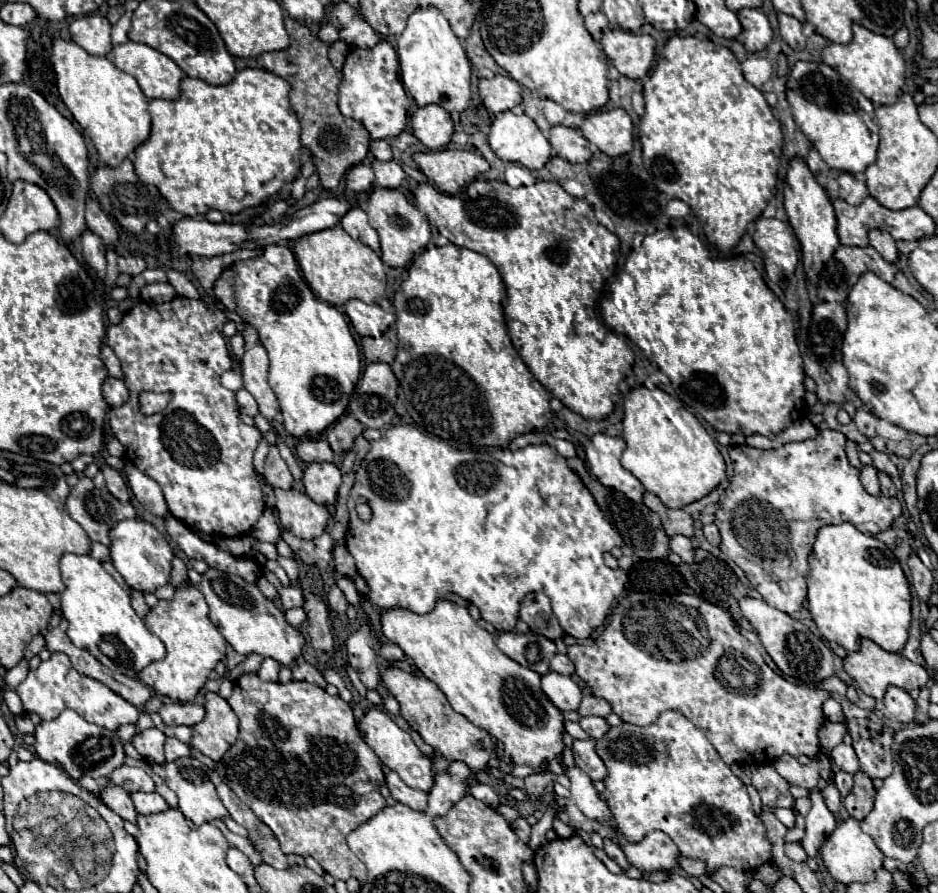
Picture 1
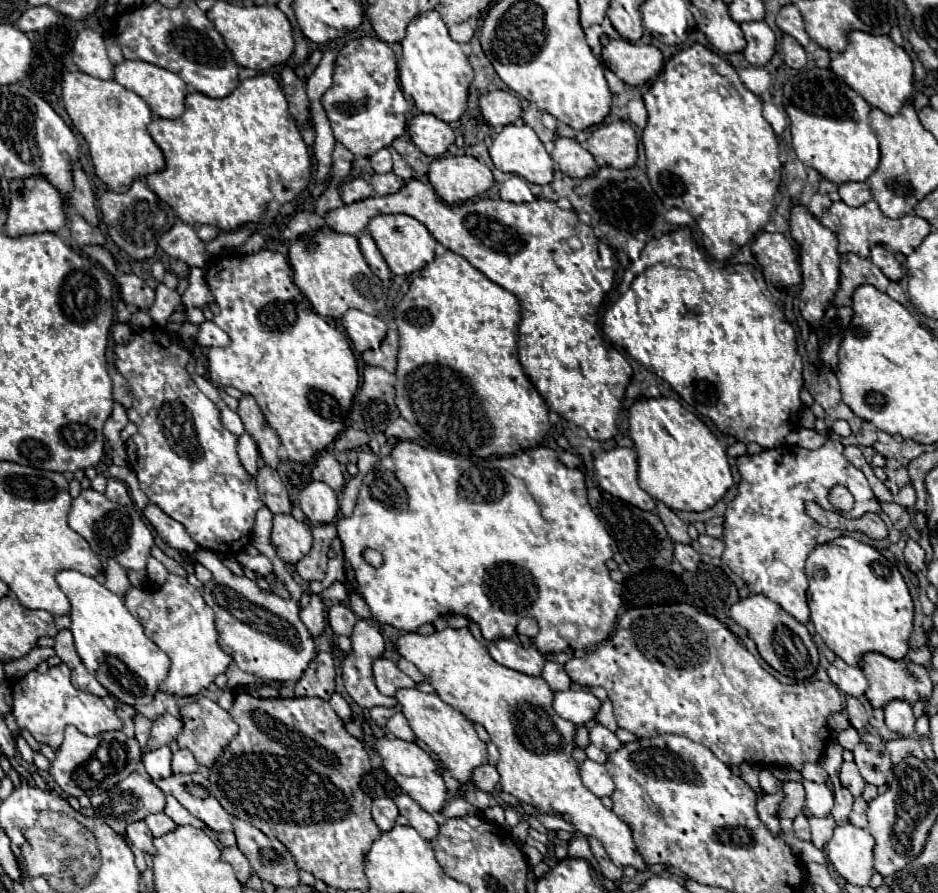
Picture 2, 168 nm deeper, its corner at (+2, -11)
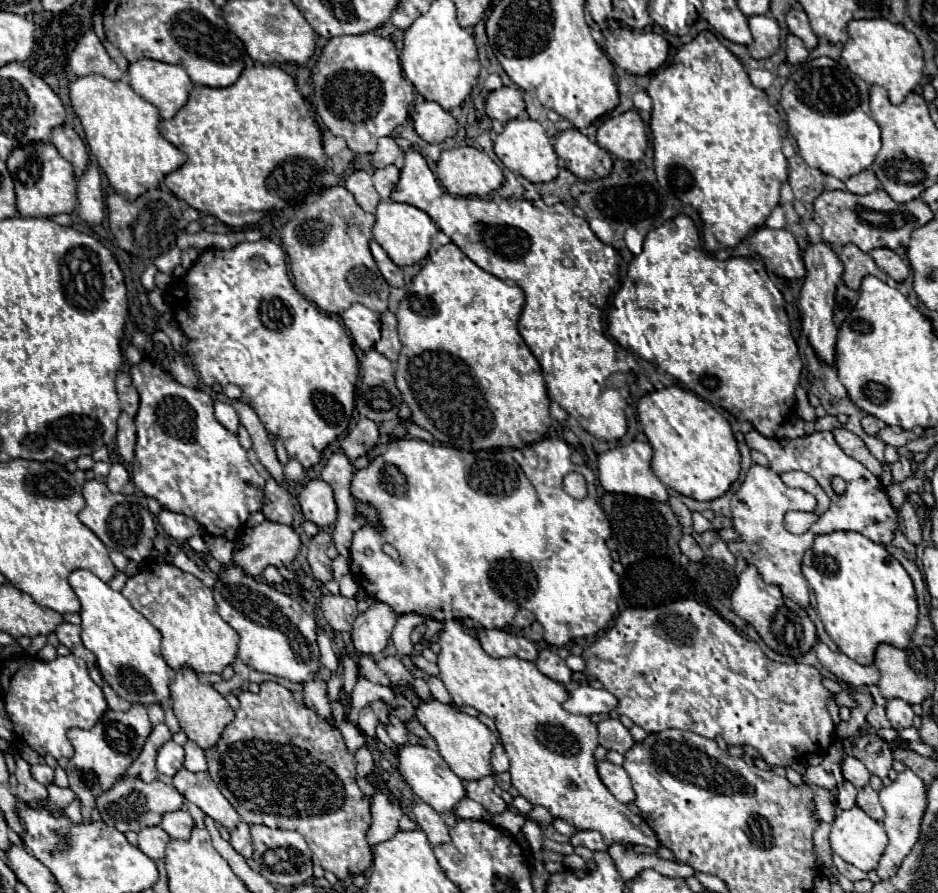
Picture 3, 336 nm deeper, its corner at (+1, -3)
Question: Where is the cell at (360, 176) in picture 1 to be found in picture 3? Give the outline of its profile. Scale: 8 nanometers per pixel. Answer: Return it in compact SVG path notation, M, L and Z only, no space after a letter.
M356 170L346 178L346 188L354 194L358 206L364 212L374 212L376 204L380 202L380 196L376 188L372 186L372 176L364 170Z

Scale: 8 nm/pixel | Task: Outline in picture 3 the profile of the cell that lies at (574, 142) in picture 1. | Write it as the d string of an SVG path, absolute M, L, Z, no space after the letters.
M576 128L564 130L558 134L554 150L566 168L584 180L594 180L608 176L612 170L612 156L602 150L598 144L590 142Z

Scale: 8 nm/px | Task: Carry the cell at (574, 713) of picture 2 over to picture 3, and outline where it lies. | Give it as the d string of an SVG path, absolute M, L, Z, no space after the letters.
M578 684L568 690L568 698L562 704L564 710L570 714L608 714L616 708L616 698L608 690L596 690L590 684Z

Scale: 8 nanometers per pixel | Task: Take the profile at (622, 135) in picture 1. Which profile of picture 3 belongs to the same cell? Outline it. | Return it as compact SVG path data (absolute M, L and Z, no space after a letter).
M634 110L620 116L608 116L596 132L596 144L614 158L636 162L648 148L646 126Z

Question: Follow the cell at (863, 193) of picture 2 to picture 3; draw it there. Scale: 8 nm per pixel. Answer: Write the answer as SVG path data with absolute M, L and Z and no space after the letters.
M870 168L856 174L856 176L852 176L852 178L848 178L844 184L846 184L846 190L856 194L856 196L864 196L864 194L870 194L870 192L880 188L880 182L878 182L878 178L874 176L874 172Z

